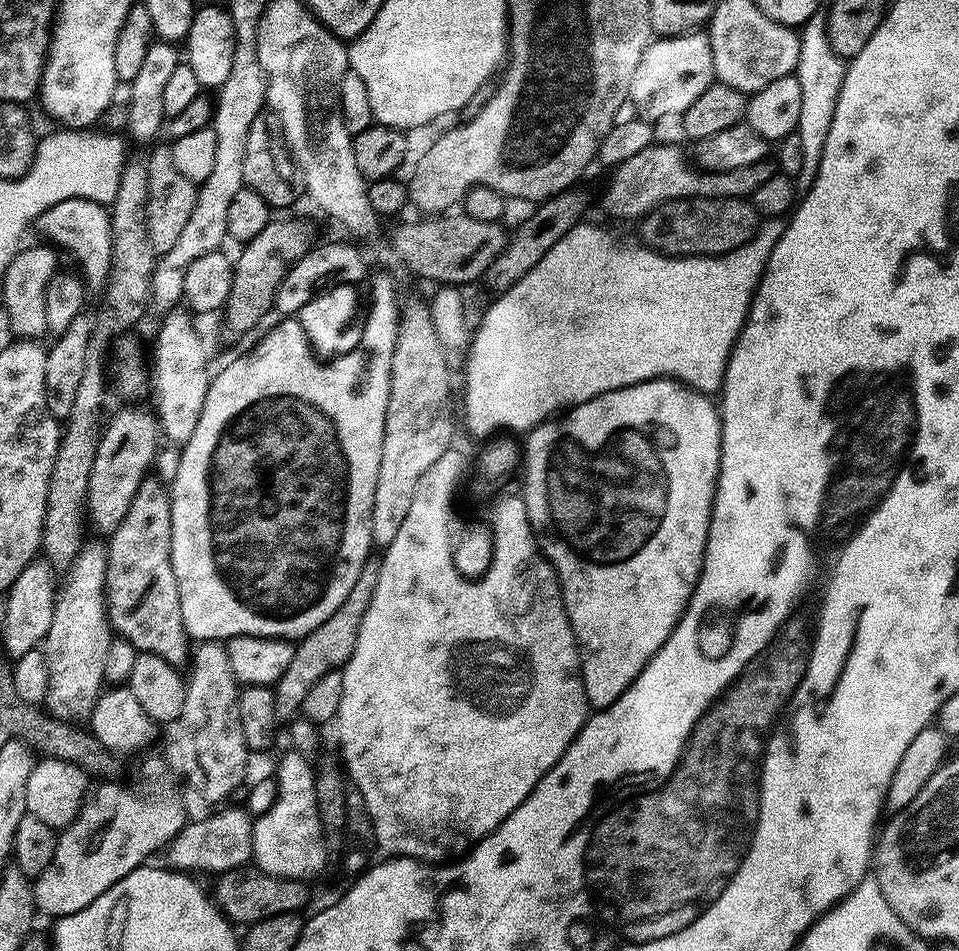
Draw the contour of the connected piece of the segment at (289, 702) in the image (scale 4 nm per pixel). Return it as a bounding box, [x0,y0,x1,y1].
[274,558,379,722]

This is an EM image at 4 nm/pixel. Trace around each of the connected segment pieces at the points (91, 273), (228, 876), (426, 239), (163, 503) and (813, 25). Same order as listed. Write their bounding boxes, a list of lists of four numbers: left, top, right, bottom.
[[34,197,112,290],[214,866,308,926],[390,214,510,284],[104,478,190,666],[794,11,846,190]]

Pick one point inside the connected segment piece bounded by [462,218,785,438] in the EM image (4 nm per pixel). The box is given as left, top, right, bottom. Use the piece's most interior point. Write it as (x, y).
(623, 315)

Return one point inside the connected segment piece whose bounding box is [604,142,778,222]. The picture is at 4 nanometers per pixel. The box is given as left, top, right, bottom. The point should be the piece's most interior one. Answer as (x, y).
(654, 176)

